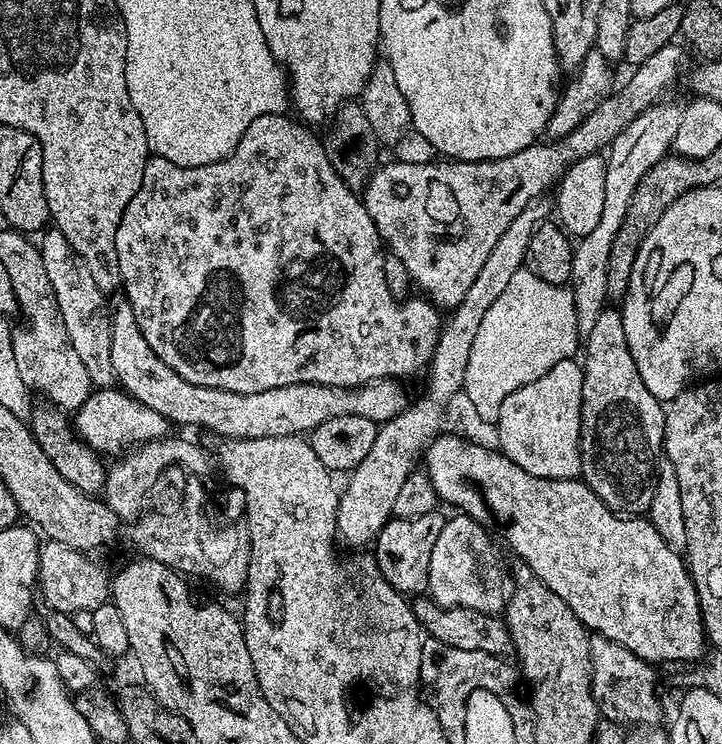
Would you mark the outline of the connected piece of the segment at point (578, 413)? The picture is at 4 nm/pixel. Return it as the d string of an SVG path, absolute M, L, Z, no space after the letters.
M575 359L563 360L558 362L558 366L550 366L550 370L546 370L546 374L542 374L542 378L534 378L534 382L530 382L526 386L522 386L518 390L514 390L514 394L510 394L504 401L500 403L498 410L498 418L494 421L494 428L500 435L499 451L505 456L509 456L515 464L522 466L522 470L526 470L526 474L534 474L538 478L546 478L547 480L575 480L580 476L580 419L582 418L582 382L584 381L584 369Z

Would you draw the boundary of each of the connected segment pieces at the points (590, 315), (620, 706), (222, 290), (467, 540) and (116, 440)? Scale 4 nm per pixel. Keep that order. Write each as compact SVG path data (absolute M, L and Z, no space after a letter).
M668 103L655 104L638 114L638 118L634 118L634 122L630 122L630 126L626 126L626 130L622 130L622 134L618 134L618 138L614 138L607 149L606 198L602 202L602 218L598 221L598 226L590 230L590 234L575 241L572 253L570 287L581 337L588 337L598 314L602 314L602 310L609 303L606 274L610 270L610 246L614 243L614 234L618 234L618 228L622 226L622 218L626 218L626 210L630 207L630 200L634 198L634 190L638 190L638 182L646 178L650 166L654 166L673 151L672 143L678 126L681 125L683 107Z
M589 635L590 662L592 663L592 697L606 721L627 726L656 726L660 721L660 696L656 693L657 669L648 661L638 658L626 646L610 642L605 636Z
M271 112L270 114L262 114L262 118L254 118L254 122L250 122L248 133L238 142L238 146L234 149L231 156L206 166L183 168L174 162L166 162L166 158L161 156L149 155L146 162L146 170L142 174L142 186L138 186L138 194L134 194L134 198L130 198L130 206L126 206L126 214L122 214L122 222L118 226L118 234L116 235L118 270L120 271L122 292L123 295L128 295L125 296L126 302L134 310L134 318L138 318L138 330L142 330L142 338L146 338L150 350L154 350L154 354L158 354L158 358L162 358L162 362L166 362L166 366L170 366L170 370L174 370L182 378L186 378L186 382L194 382L198 386L210 386L218 390L230 390L238 394L258 394L262 390L274 390L278 386L294 386L295 384L321 384L322 386L334 386L335 388L359 388L361 384L370 384L373 380L416 376L420 371L423 373L431 365L432 355L440 337L442 327L441 313L436 305L427 298L419 298L420 300L408 298L401 302L392 297L390 290L386 290L386 274L382 274L385 258L385 253L382 251L382 241L378 230L374 226L374 222L370 218L370 214L366 210L363 199L357 193L351 192L346 186L346 182L342 182L342 178L338 178L334 166L330 166L330 158L326 154L321 137L319 135L315 136L312 133L315 131L311 127L305 126L299 119L289 116L288 114Z
M452 514L456 516L448 516L445 519L444 525L442 526L442 534L438 534L438 542L434 542L434 554L430 554L430 574L428 575L428 591L427 595L431 599L435 600L437 604L440 604L444 608L469 608L470 610L478 610L479 612L485 612L491 616L503 613L508 603L509 589L506 587L506 564L500 561L500 552L496 549L497 541L491 540L489 529L485 528L484 525L480 524L474 518L465 516L463 514Z
M116 386L97 387L74 413L75 435L97 454L120 454L150 440L159 440L169 435L168 428L170 429L170 422L162 418L162 414L150 410L145 404Z

